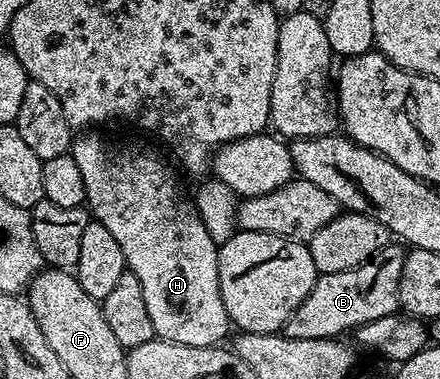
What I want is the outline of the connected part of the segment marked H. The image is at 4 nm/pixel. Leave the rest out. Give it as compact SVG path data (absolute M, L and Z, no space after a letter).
M97 133L78 134L71 144L71 154L83 176L85 203L92 218L115 236L119 249L123 249L126 268L133 271L143 285L143 301L147 301L154 336L179 345L218 346L221 338L231 331L229 314L219 293L218 244L213 242L211 233L207 233L207 225L203 225L196 206L185 200L172 169L157 155L112 147Z

